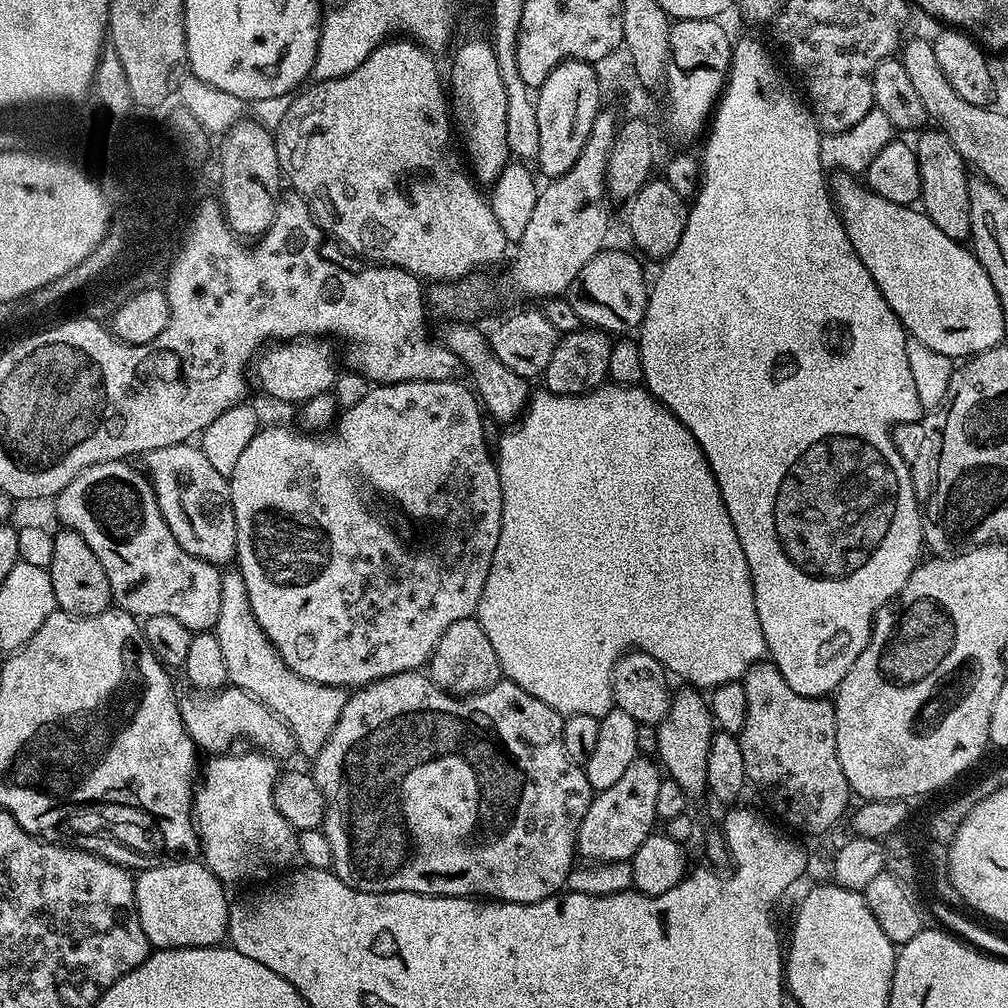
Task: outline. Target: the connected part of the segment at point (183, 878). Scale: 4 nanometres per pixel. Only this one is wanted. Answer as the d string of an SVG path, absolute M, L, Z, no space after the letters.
M180 858L145 869L141 876L135 877L136 909L153 949L211 948L227 937L230 899L224 893L225 885L203 862Z

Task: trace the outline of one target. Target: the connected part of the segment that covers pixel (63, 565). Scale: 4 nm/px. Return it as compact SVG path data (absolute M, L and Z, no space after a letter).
M60 530L53 535L53 562L50 565L52 585L56 594L56 607L72 616L93 616L113 607L114 595L104 561L90 550L86 538L71 530Z

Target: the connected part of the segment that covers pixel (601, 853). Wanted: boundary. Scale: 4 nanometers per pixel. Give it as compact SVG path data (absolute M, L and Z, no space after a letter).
M637 758L634 762L630 762L626 774L622 774L622 778L610 790L595 793L592 805L586 810L580 828L576 831L576 852L584 855L585 861L602 864L619 860L631 861L632 855L639 850L642 842L646 842L646 838L653 835L655 828L652 827L658 824L656 807L658 806L658 786L662 779L662 772L655 763L652 765L651 762L652 760L648 758Z

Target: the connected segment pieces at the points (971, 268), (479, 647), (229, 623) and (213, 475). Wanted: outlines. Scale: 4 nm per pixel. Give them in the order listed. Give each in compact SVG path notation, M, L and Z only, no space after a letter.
M840 174L836 177L834 203L844 221L844 229L848 231L858 258L862 258L866 270L870 270L878 290L886 298L890 310L894 310L905 333L915 343L930 346L930 350L949 358L968 358L977 352L997 347L1003 341L1000 339L1004 336L1006 321L1002 318L998 294L986 270L976 261L976 254L971 247L946 238L946 234L942 234L942 230L938 230L938 226L934 226L934 222L930 222L922 210L882 198L855 175Z
M467 616L454 626L449 626L446 634L438 638L438 646L430 661L430 679L443 688L445 692L463 698L475 692L484 692L501 679L502 673L498 654L494 654L494 646L490 646L490 638L486 638L486 630L482 630L480 621Z
M228 568L221 573L222 606L214 629L226 660L229 681L241 690L259 699L287 724L296 740L299 755L314 758L336 728L338 718L346 706L349 695L338 687L312 683L294 674L280 653L260 630L248 602L245 579L238 568Z
M192 442L159 448L147 453L143 460L143 467L156 491L156 501L164 515L164 522L182 550L208 564L231 565L238 556L238 530L232 509L229 477L216 470L207 461L202 448Z

